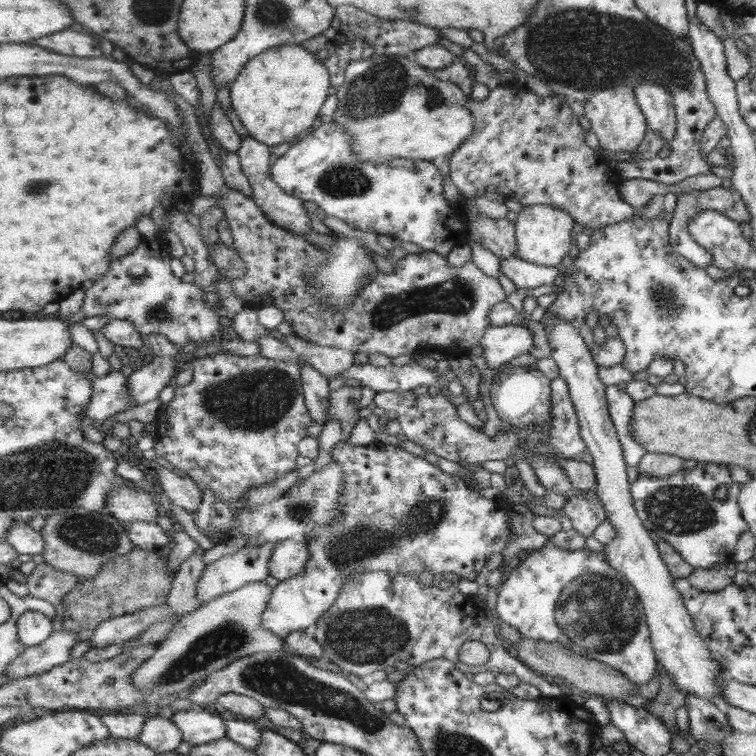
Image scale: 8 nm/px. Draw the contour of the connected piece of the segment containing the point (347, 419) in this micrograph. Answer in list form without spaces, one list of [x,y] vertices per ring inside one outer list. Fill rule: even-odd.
[[[342,386],[331,390],[329,394],[326,419],[341,422],[341,441],[343,442],[348,440],[356,423],[360,420],[359,402],[361,402],[361,386]]]

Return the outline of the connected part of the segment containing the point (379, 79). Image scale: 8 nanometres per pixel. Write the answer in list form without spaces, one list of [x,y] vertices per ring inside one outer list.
[[[377,55],[355,59],[345,72],[345,82],[337,88],[338,106],[332,117],[353,135],[353,151],[364,161],[389,161],[396,158],[432,161],[449,157],[475,132],[476,120],[469,109],[470,95],[457,83],[444,81],[433,70],[419,65],[412,56]]]

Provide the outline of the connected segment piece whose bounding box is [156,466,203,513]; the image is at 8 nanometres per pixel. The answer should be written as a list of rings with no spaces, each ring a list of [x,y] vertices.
[[[161,466],[157,468],[157,480],[171,502],[190,513],[195,513],[203,504],[201,487],[189,476],[178,476],[171,470]]]

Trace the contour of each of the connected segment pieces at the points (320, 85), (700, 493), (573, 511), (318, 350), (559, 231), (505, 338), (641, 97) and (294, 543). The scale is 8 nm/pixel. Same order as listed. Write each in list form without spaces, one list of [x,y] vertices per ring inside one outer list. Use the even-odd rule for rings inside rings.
[[[301,44],[281,45],[263,51],[244,67],[230,88],[231,106],[247,132],[274,147],[314,131],[331,85],[331,73],[316,52]]]
[[[700,463],[693,468],[682,466],[671,476],[637,475],[629,492],[645,530],[665,540],[694,569],[706,569],[730,562],[739,535],[747,531],[737,504],[740,485],[732,480],[726,465]]]
[[[595,488],[567,498],[562,511],[569,518],[571,528],[584,537],[589,536],[605,520],[603,505]]]
[[[296,335],[284,336],[281,340],[295,350],[298,360],[307,359],[315,369],[330,379],[341,376],[356,364],[356,354],[343,348],[321,346]]]
[[[549,205],[526,206],[518,213],[517,243],[519,250],[517,256],[521,260],[527,260],[534,264],[543,266],[561,266],[563,256],[567,250],[571,250],[571,228],[573,228],[573,217],[569,216],[564,209]]]
[[[516,323],[493,326],[480,345],[484,350],[481,356],[485,358],[487,367],[498,369],[505,362],[531,352],[531,348],[535,346],[535,334]]]
[[[641,80],[637,86],[633,86],[632,91],[647,128],[657,132],[665,143],[671,142],[675,132],[675,115],[671,96],[665,92],[665,88],[649,80]]]
[[[291,539],[276,544],[271,559],[271,576],[284,581],[305,572],[311,560],[311,550],[306,540]]]

